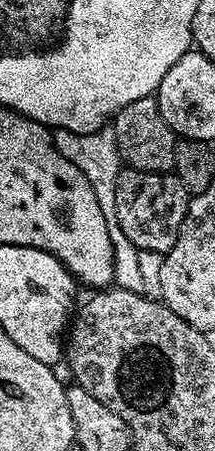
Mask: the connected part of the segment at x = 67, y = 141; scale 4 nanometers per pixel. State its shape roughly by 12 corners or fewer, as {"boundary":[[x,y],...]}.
{"boundary":[[112,127],[59,128],[53,144],[79,166],[107,218],[113,284],[142,293],[137,248],[115,214],[123,171]]}

